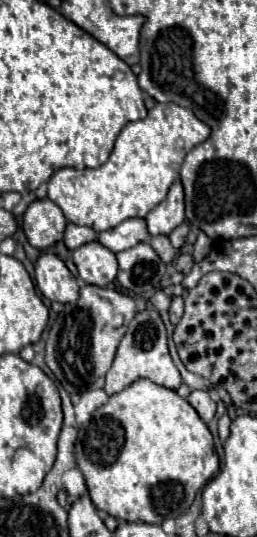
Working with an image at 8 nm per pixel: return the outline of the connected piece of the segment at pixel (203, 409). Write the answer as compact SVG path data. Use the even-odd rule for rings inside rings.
M192 390L192 394L188 396L188 402L194 406L194 410L198 412L198 416L204 422L210 422L216 414L216 402L210 398L208 392L204 390Z

